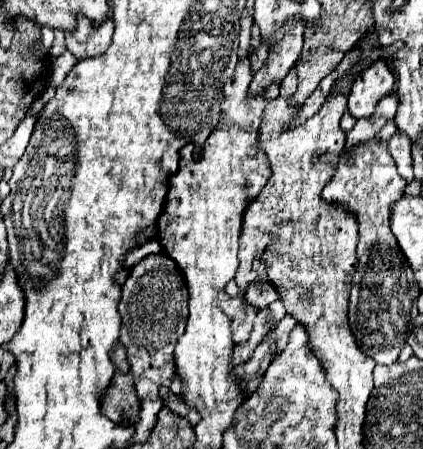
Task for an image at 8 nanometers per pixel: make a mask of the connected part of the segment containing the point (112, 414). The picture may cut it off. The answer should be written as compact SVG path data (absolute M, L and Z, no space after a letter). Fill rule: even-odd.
M114 374L110 386L100 394L102 414L110 420L122 420L126 414L130 420L138 418L140 400L134 394L134 378L130 374Z

